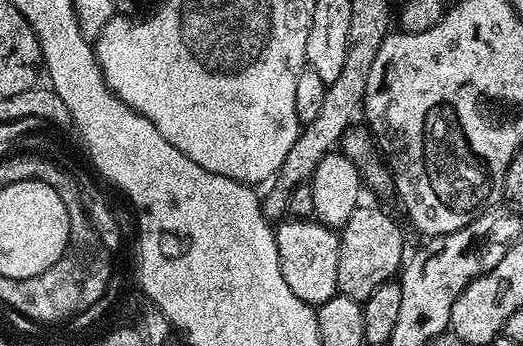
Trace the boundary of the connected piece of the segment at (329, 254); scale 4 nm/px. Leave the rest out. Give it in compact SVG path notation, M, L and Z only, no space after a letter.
M287 217L274 228L277 241L277 257L281 265L281 277L285 277L289 289L311 307L329 301L339 290L337 285L337 257L339 235L324 223L314 218L296 219Z

